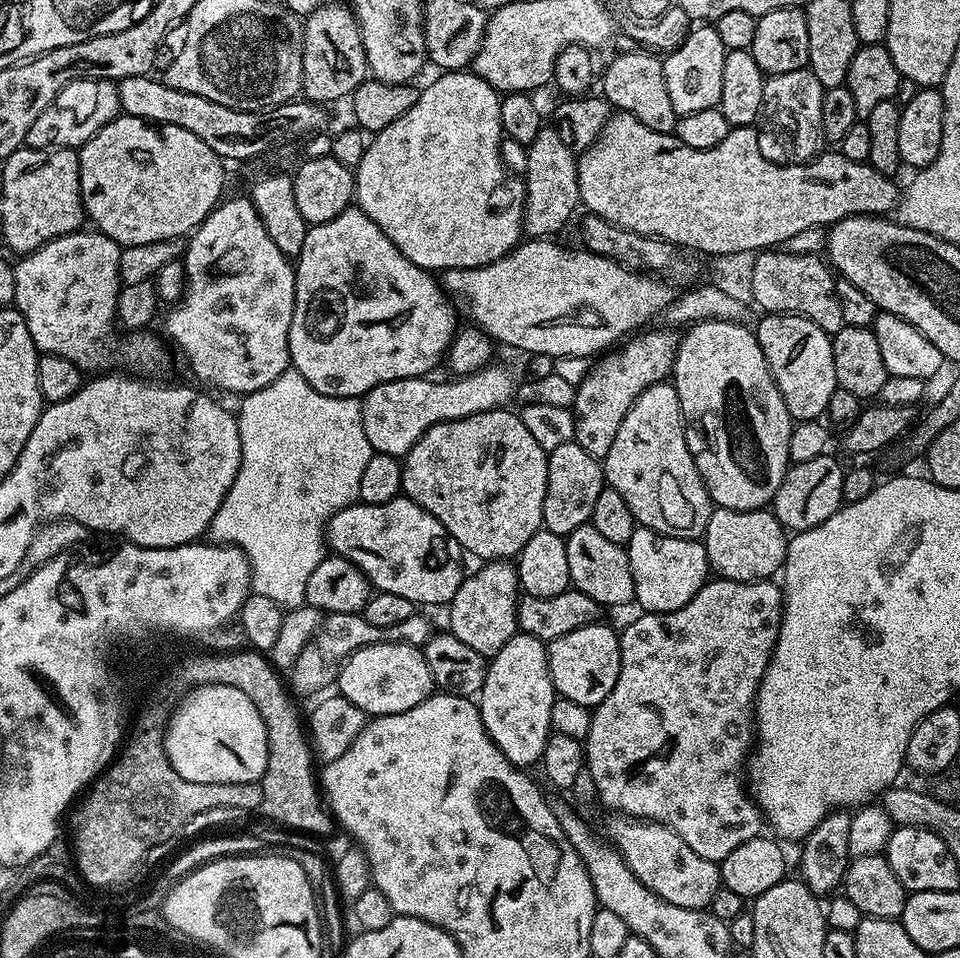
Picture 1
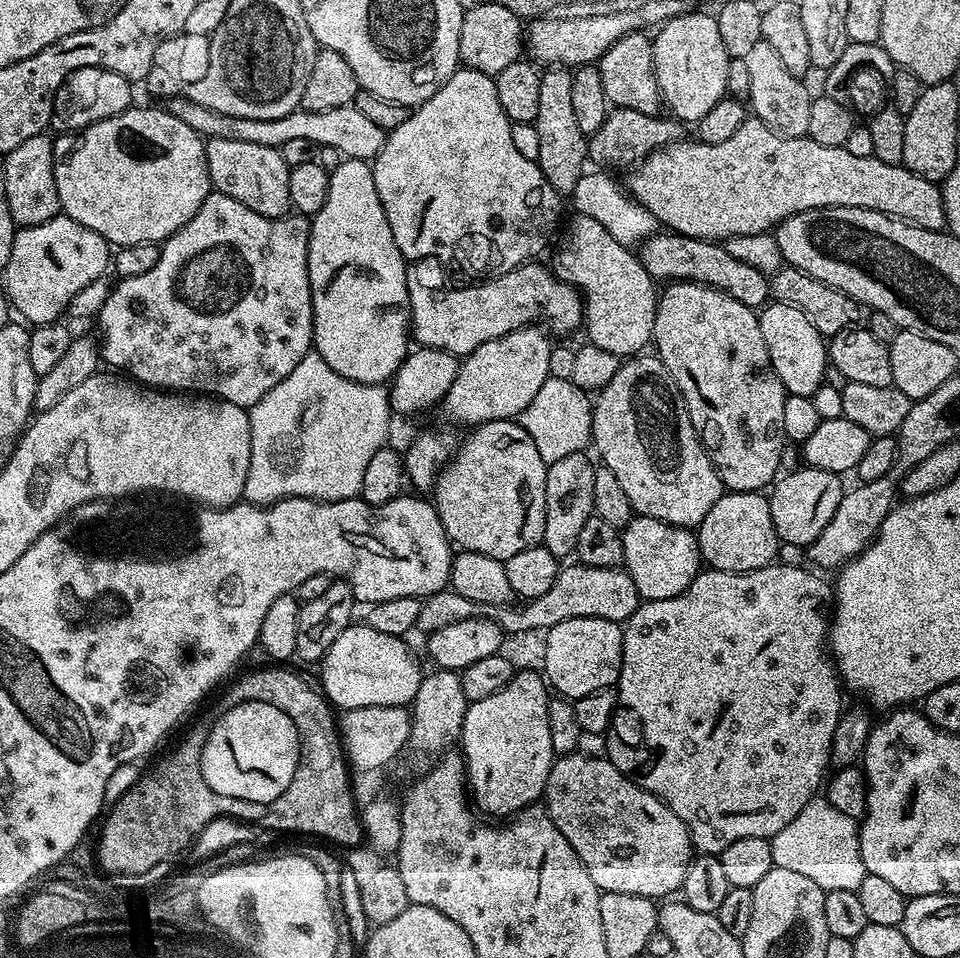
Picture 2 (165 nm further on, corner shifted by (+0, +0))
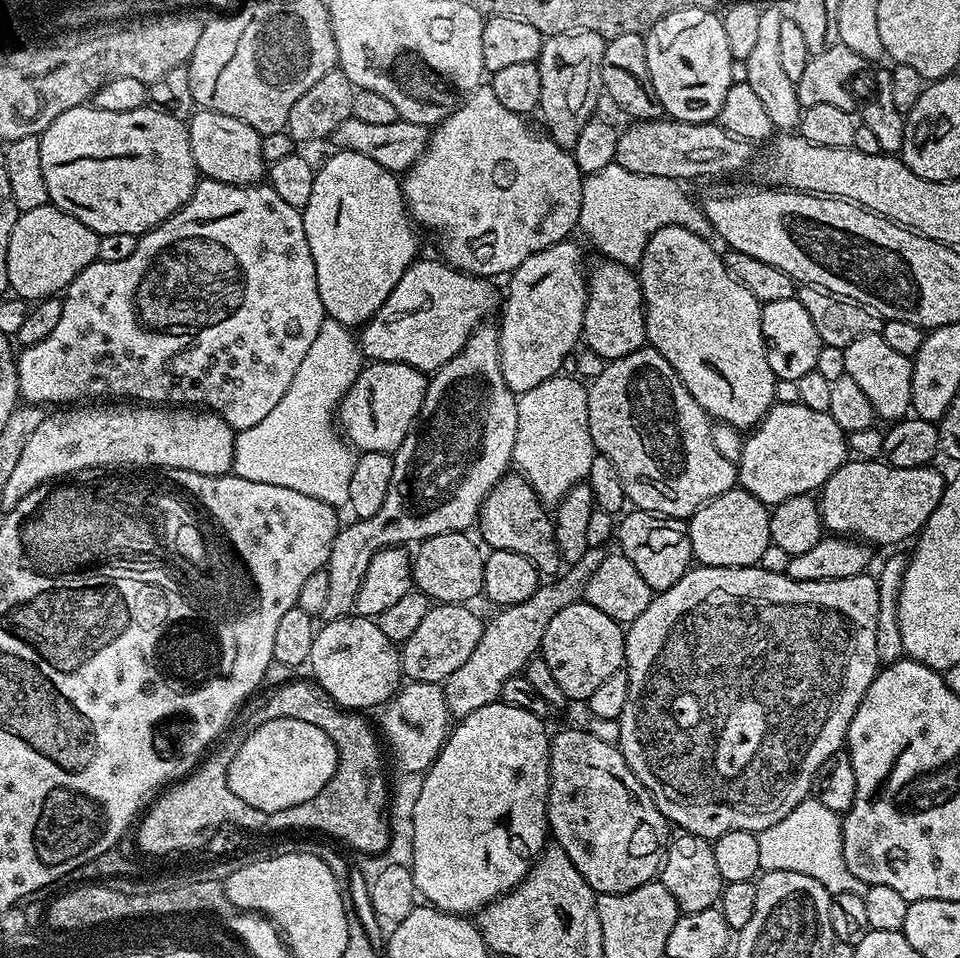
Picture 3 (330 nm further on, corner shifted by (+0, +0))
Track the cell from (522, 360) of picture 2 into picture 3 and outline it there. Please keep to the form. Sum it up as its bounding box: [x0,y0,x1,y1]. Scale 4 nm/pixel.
[498,238,588,393]

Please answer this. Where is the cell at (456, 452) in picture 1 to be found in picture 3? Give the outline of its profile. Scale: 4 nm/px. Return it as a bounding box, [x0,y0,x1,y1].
[478,474,562,578]

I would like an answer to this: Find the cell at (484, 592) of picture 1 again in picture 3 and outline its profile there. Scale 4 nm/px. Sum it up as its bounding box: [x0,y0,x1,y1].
[400,603,485,684]

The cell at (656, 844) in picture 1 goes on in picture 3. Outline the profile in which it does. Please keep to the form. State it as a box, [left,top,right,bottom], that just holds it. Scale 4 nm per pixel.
[548,726,670,894]

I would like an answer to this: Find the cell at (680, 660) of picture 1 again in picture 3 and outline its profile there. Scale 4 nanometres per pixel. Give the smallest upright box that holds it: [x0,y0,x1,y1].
[618,566,881,842]

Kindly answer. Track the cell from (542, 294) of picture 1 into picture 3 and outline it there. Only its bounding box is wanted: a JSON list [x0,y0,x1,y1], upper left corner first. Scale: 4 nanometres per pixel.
[359,260,497,374]

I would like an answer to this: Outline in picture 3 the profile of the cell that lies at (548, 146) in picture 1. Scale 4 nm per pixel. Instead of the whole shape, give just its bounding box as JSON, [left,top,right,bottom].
[538,32,604,150]

